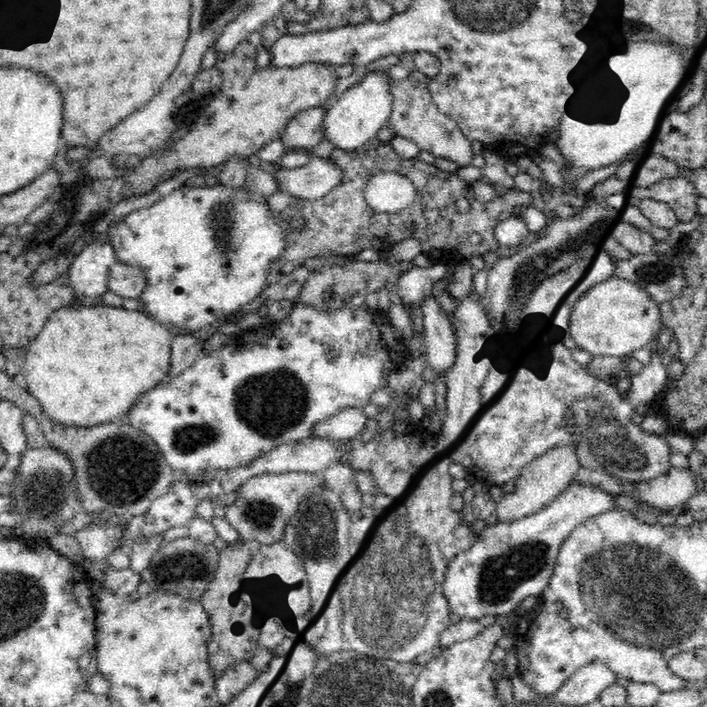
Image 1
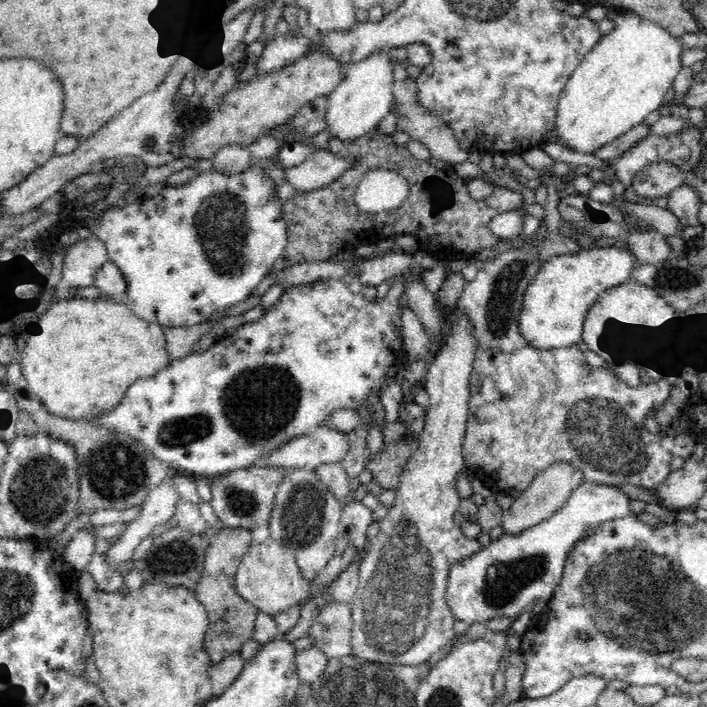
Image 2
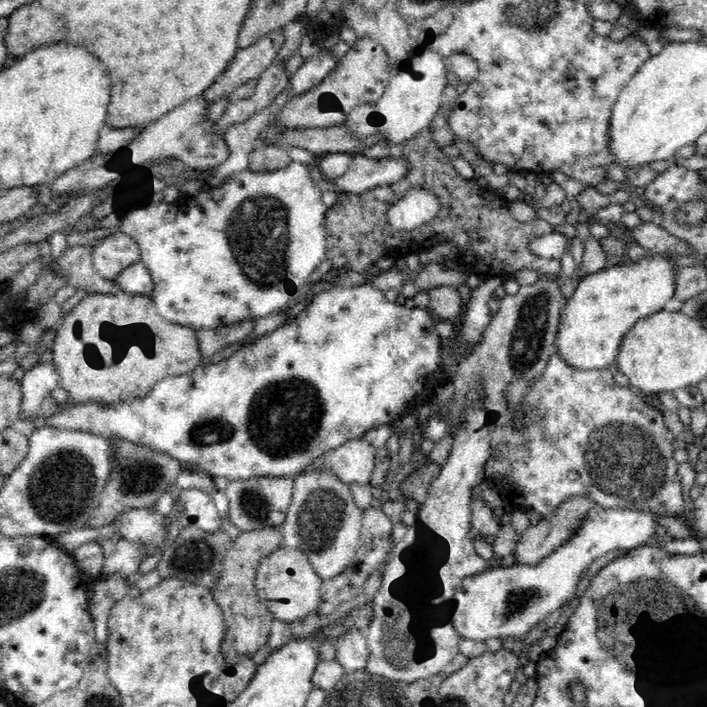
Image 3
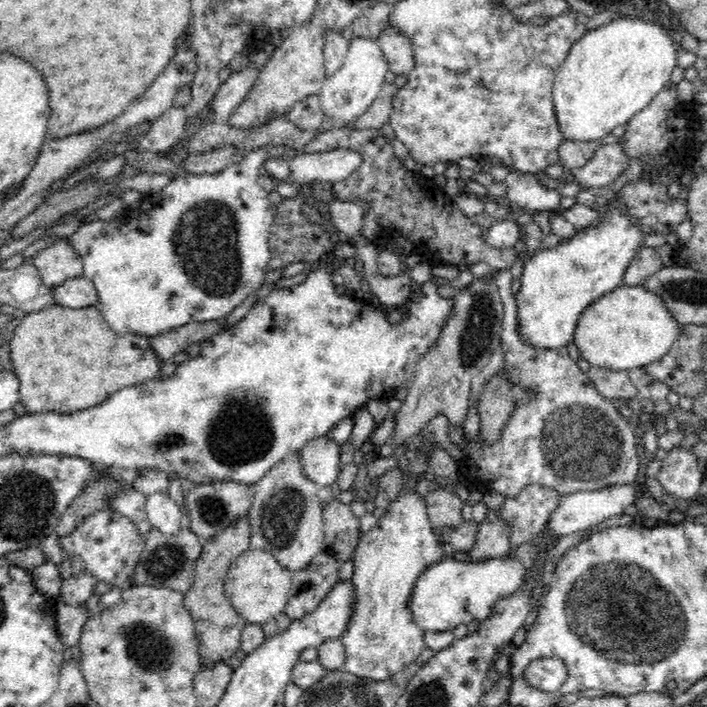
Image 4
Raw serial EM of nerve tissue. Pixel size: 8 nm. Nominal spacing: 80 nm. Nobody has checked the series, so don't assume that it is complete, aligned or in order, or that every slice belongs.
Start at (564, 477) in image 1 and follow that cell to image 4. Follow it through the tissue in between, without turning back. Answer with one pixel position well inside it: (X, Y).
(493, 542)

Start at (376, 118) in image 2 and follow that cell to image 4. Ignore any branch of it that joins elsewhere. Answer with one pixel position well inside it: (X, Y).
(347, 93)

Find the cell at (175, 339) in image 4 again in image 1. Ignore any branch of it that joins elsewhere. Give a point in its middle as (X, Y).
(185, 349)

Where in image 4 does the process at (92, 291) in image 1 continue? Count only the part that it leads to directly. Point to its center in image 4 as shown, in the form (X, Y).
(59, 261)

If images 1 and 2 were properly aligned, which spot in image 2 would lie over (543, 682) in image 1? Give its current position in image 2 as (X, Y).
(549, 686)

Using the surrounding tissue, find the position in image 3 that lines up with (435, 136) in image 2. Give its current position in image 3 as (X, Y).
(477, 155)

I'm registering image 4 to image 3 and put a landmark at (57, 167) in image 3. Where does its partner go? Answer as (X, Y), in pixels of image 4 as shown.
(0, 187)

